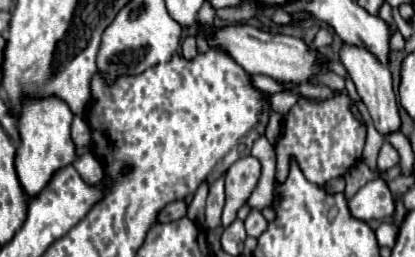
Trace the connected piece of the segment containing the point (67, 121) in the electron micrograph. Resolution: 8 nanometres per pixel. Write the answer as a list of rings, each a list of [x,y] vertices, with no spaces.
[[[56,96],[52,98],[24,98],[18,114],[18,130],[22,144],[16,150],[16,172],[22,188],[30,198],[40,194],[58,168],[64,168],[76,160],[74,142],[70,138],[72,110],[68,104]]]

